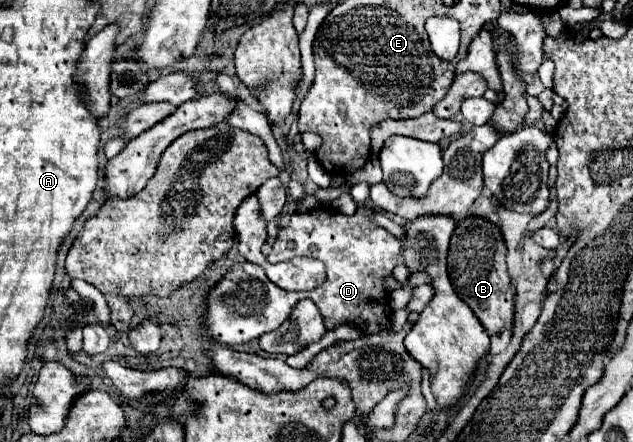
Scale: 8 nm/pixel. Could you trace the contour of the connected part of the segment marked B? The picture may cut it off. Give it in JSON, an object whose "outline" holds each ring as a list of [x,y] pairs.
{"outline":[[[468,216],[456,226],[448,250],[448,272],[456,294],[472,308],[490,336],[500,334],[504,328],[512,330],[514,294],[506,268],[506,244],[494,224],[484,218]]]}

